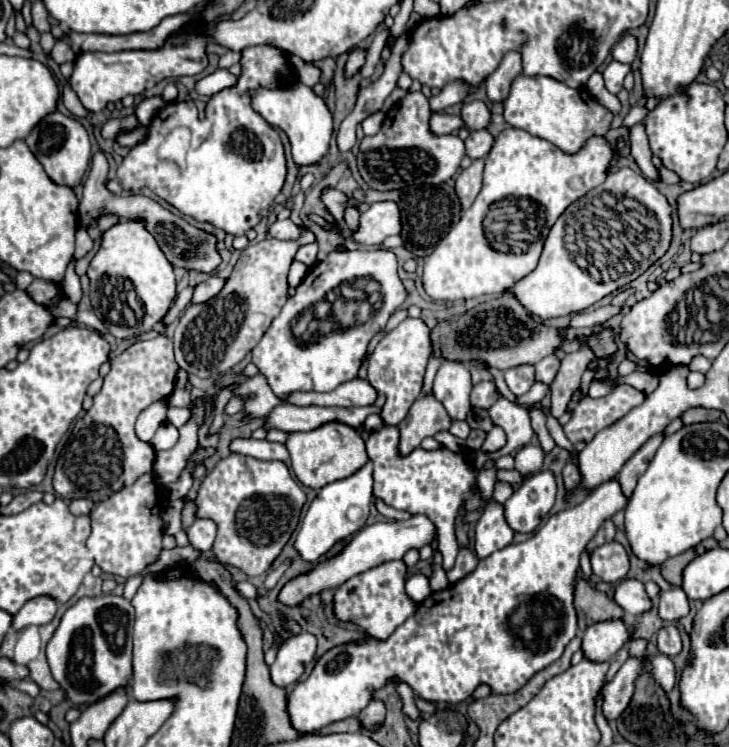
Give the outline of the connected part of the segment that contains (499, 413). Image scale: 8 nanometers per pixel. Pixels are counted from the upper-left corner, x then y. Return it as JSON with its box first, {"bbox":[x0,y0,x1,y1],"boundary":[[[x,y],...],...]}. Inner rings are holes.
{"bbox":[471,397,535,469],"boundary":[[[501,397],[491,409],[489,409],[489,417],[492,422],[504,429],[507,437],[505,447],[501,447],[499,451],[487,453],[487,451],[473,451],[471,453],[471,463],[477,463],[477,469],[483,467],[483,463],[487,459],[499,459],[499,457],[507,454],[512,454],[517,449],[529,444],[532,440],[535,431],[531,429],[531,421],[529,415],[523,407],[513,405],[509,399]]]}

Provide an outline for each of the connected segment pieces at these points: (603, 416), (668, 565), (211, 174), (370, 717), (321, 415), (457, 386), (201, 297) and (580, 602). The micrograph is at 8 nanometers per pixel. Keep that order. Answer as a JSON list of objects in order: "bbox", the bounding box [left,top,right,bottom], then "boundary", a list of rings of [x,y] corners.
[{"bbox":[563,385,645,443],"boundary":[[[619,385],[617,391],[611,391],[601,399],[579,399],[577,391],[569,403],[569,409],[573,409],[573,417],[563,427],[563,431],[571,443],[591,441],[601,429],[609,427],[633,407],[641,405],[643,399],[645,395],[631,385]]]},{"bbox":[659,549,697,585],"boundary":[[[689,549],[689,551],[685,551],[685,553],[675,555],[675,557],[667,559],[665,563],[661,563],[659,569],[661,569],[663,579],[665,579],[667,583],[671,583],[671,585],[681,585],[681,573],[683,573],[685,565],[687,565],[695,555],[697,555],[697,551],[695,551],[695,549]]]},{"bbox":[117,89,285,235],"boundary":[[[225,89],[211,97],[205,107],[205,119],[193,131],[185,169],[179,169],[177,163],[161,163],[157,149],[163,141],[147,137],[129,151],[117,169],[121,187],[127,191],[149,187],[183,215],[211,221],[231,235],[243,235],[253,229],[261,221],[261,205],[265,217],[285,183],[283,143],[277,139],[277,131],[253,111],[247,93],[241,89]]]},{"bbox":[357,701,385,731],"boundary":[[[371,701],[359,715],[357,715],[359,723],[363,729],[369,729],[369,731],[377,731],[379,727],[383,727],[385,723],[385,705],[381,701]]]},{"bbox":[265,403,381,433],"boundary":[[[291,403],[277,405],[271,415],[265,419],[265,429],[279,429],[285,433],[293,431],[311,431],[331,421],[341,421],[345,425],[357,427],[361,425],[371,414],[380,414],[381,408],[375,406],[367,407],[299,407]]]},{"bbox":[433,361,471,421],"boundary":[[[443,361],[433,381],[433,397],[443,403],[453,419],[463,421],[471,409],[471,387],[471,375],[463,363]]]},{"bbox":[191,275,225,303],"boundary":[[[211,275],[207,281],[203,281],[195,287],[191,303],[207,303],[209,299],[213,299],[223,289],[223,283],[225,283],[223,279],[219,279],[217,275]]]},{"bbox":[575,579,623,631],"boundary":[[[577,579],[575,585],[575,609],[579,617],[579,631],[585,631],[587,625],[603,623],[607,619],[623,619],[623,609],[605,593],[593,589],[585,579]]]}]

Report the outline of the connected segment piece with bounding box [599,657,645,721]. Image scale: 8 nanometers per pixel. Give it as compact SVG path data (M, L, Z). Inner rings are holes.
M629 657L621 665L621 669L617 671L617 675L613 679L609 679L609 681L603 683L599 695L603 699L601 711L603 711L603 717L607 721L617 719L625 711L627 703L631 701L633 689L635 689L633 683L639 677L643 665L645 665L645 657L641 657L641 659L639 657Z

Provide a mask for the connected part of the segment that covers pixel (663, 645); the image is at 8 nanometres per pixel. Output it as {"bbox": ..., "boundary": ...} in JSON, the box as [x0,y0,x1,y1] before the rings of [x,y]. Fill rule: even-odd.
{"bbox":[657,625,681,657],"boundary":[[[665,625],[659,629],[657,633],[657,649],[659,653],[667,655],[667,657],[673,657],[673,655],[679,655],[681,653],[681,637],[679,637],[679,631],[675,625]]]}

